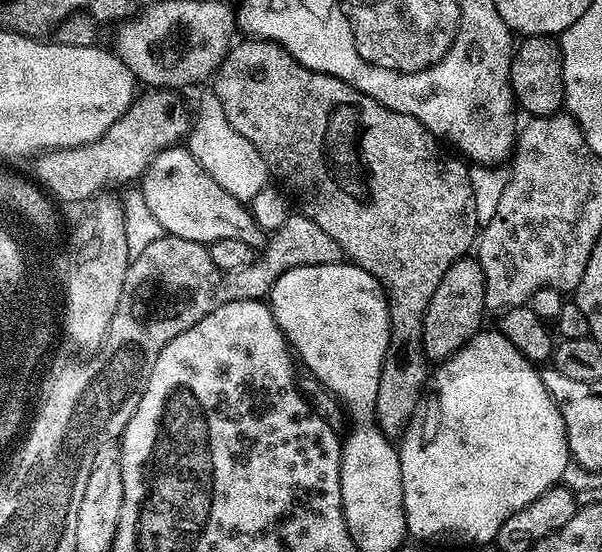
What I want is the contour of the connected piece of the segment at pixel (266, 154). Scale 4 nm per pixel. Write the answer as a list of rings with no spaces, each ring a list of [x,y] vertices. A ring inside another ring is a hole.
[[[252,39],[230,47],[215,73],[211,91],[219,98],[227,122],[259,150],[270,173],[297,195],[303,215],[331,234],[342,253],[381,284],[389,302],[389,345],[379,374],[375,412],[382,434],[400,437],[431,376],[423,346],[427,306],[435,298],[443,274],[474,247],[479,236],[470,165],[456,155],[444,156],[437,137],[415,118],[383,106],[339,78],[303,66],[274,40]]]

